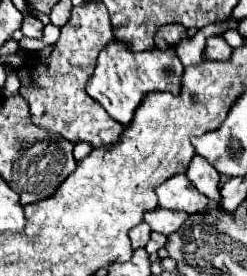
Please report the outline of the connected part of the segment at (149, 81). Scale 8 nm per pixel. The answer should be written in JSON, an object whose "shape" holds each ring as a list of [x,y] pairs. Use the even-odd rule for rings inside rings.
{"shape":[[[113,41],[109,47],[105,47],[99,53],[95,73],[91,75],[87,83],[87,93],[101,103],[101,107],[119,123],[129,125],[133,121],[133,113],[141,105],[147,93],[151,91],[169,91],[173,95],[181,93],[181,77],[183,77],[183,65],[179,57],[173,53],[173,49],[159,51],[129,51],[121,41]]]}

